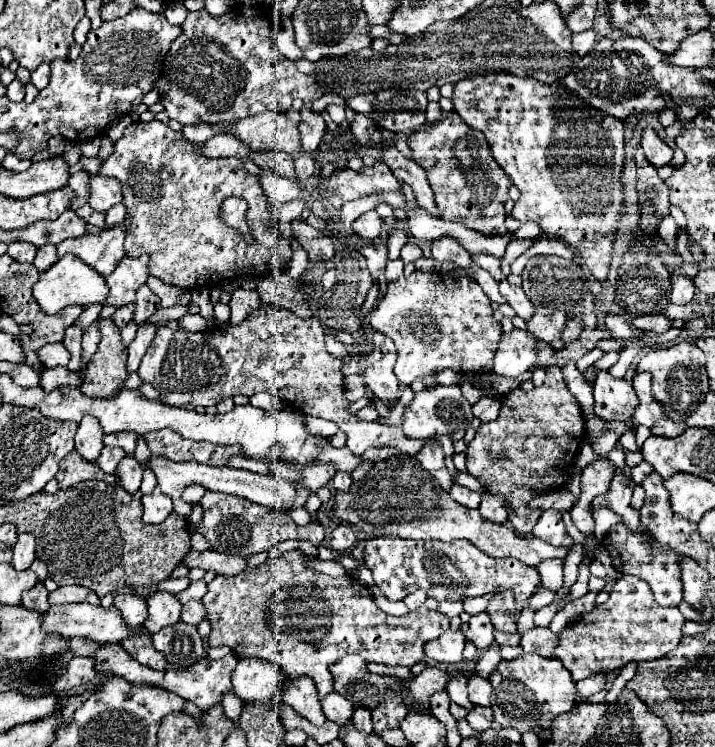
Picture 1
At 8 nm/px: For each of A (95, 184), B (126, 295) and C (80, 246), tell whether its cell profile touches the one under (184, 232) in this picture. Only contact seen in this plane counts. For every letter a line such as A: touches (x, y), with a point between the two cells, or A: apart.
A: touches (117, 181)
B: touches (141, 256)
C: touches (124, 240)

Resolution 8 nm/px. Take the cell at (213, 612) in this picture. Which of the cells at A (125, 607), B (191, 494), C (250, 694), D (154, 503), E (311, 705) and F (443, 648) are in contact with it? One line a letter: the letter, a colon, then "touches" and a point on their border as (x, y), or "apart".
A: apart
B: apart
C: touches (265, 659)
D: apart
E: touches (311, 679)
F: touches (432, 639)

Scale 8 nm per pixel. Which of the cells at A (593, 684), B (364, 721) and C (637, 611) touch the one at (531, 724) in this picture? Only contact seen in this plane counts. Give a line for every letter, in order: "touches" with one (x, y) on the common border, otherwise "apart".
A: touches (576, 688)
B: apart
C: touches (567, 668)

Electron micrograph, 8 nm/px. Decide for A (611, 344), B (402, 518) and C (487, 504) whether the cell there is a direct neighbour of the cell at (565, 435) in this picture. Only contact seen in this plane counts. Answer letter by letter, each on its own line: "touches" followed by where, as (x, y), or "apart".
A: apart
B: touches (515, 530)
C: touches (504, 502)

